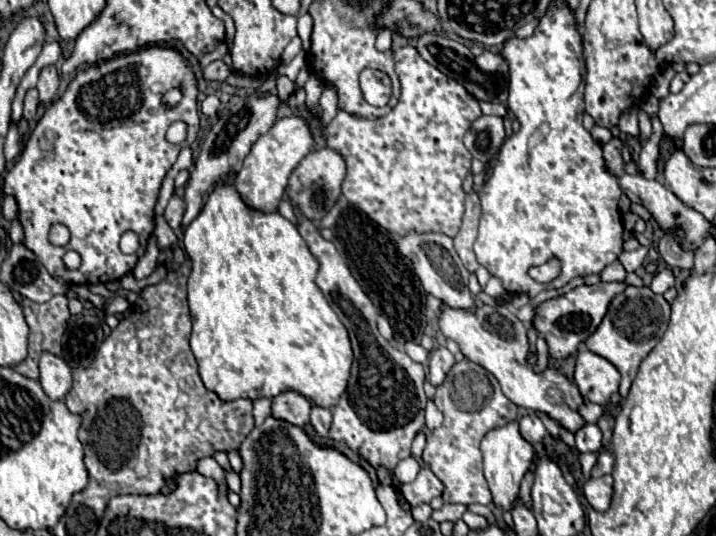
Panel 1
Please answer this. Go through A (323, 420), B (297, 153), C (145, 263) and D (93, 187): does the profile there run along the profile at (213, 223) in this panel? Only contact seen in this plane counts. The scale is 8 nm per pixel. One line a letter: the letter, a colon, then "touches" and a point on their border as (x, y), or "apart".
A: touches (322, 405)
B: touches (246, 201)
C: apart
D: apart

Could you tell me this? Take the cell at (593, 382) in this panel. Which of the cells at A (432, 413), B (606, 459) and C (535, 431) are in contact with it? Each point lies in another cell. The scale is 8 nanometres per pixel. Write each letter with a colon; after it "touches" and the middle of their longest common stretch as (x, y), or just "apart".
A: apart
B: apart
C: apart

